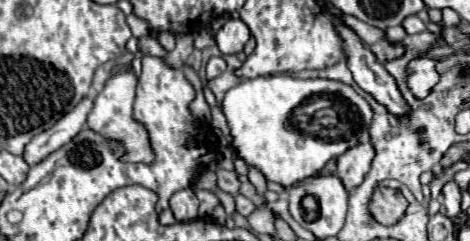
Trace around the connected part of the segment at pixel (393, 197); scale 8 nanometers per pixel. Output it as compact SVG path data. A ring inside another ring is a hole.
M379 187L373 193L373 203L369 205L369 211L375 221L379 221L383 225L395 225L397 221L401 221L401 217L405 217L407 205L409 203L401 195L401 191Z

